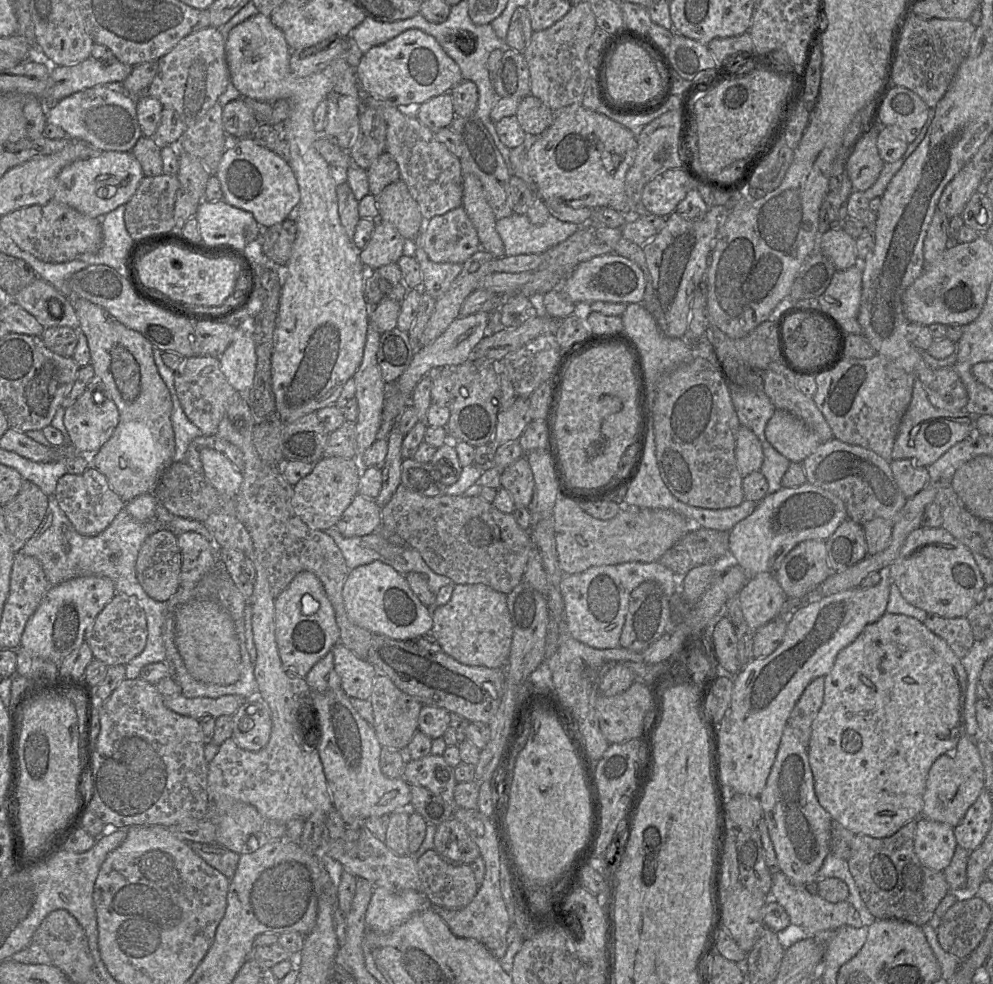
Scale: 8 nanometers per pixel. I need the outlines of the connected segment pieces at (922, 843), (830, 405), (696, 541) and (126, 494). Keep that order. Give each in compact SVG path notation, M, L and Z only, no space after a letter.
M922 816L918 818L914 848L925 866L944 871L950 864L956 847L954 827Z
M881 354L869 359L845 357L836 368L815 377L817 391L812 398L829 424L833 438L870 449L890 463L916 377Z
M693 527L668 549L658 562L674 574L685 576L702 564L729 556L729 532Z
M77 297L74 305L74 309L76 311L77 317L79 319L79 330L84 333L87 338L88 347L90 350L90 364L94 368L94 376L90 380L87 385L87 388L92 392L99 392L100 394L105 394L109 399L113 400L115 405L118 408L119 412L119 421L117 426L115 427L111 437L108 441L93 455L89 456L91 461L91 465L94 466L99 472L101 472L107 479L110 488L119 495L119 497L124 501L125 506L126 503L132 500L133 498L154 492L157 484L162 476L162 473L167 468L167 466L173 461L174 453L175 453L175 442L174 442L174 433L171 422L171 412L172 412L172 400L169 393L168 388L166 387L163 379L161 378L158 368L155 364L152 347L153 345L146 339L141 333L127 328L122 323L117 321L114 317L112 317L105 309L102 307L84 299Z

